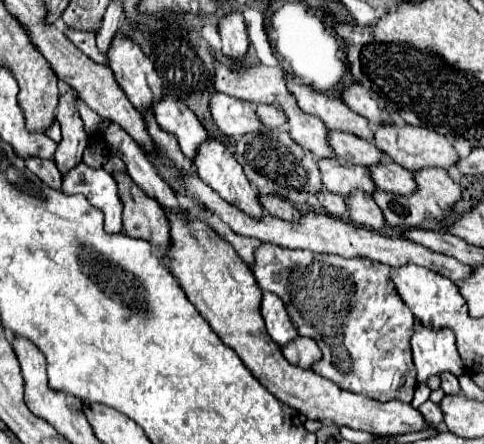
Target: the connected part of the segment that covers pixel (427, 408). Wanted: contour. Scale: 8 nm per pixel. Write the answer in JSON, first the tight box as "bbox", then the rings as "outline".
{"bbox":[419,401,441,425],"outline":[[[425,401],[421,407],[419,407],[419,411],[421,411],[421,415],[423,415],[423,419],[431,425],[439,425],[441,423],[441,409],[439,409],[439,405],[437,403],[433,403],[433,401]]]}

